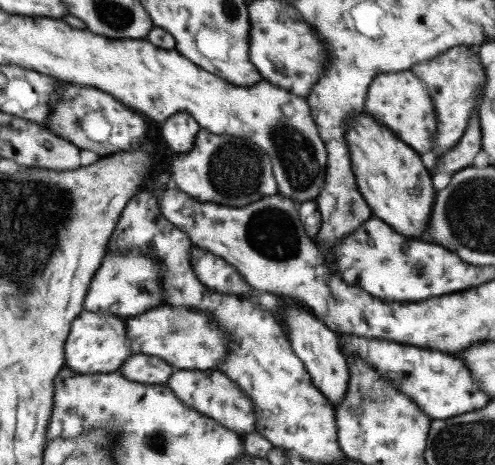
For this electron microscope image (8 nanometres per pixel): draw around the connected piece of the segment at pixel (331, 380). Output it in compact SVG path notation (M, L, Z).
M285 306L285 315L283 322L288 328L288 338L291 345L294 346L294 352L302 358L302 362L309 370L314 384L322 389L331 404L335 407L343 404L347 399L347 390L350 387L351 373L346 355L342 352L339 333L332 330L323 320L320 320L313 312L307 311L301 306Z

